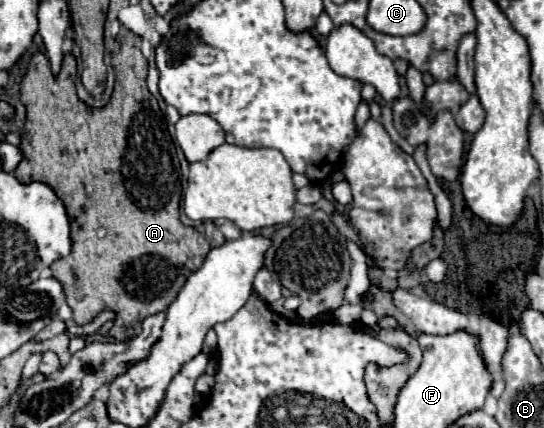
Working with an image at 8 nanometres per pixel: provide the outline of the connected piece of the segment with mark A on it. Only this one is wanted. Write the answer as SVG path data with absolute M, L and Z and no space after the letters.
M116 42L112 68L116 72L116 84L110 102L104 108L88 108L76 96L74 56L64 56L62 70L54 78L46 54L34 52L20 82L20 100L26 106L26 128L20 140L22 162L16 168L16 178L20 182L40 180L52 186L72 218L72 252L56 260L50 268L54 278L64 286L66 302L74 312L76 324L90 322L102 310L114 310L116 320L110 334L122 342L142 332L140 324L144 318L168 308L186 284L186 278L202 266L208 250L222 245L225 238L211 221L198 228L180 222L180 162L164 114L156 100L152 104L152 94L146 88L148 64L140 54L140 46L122 46Z

